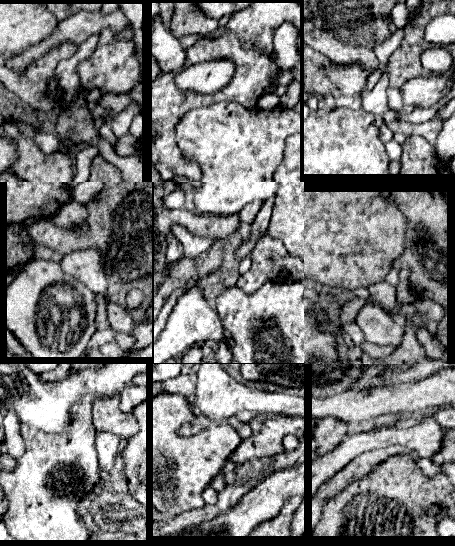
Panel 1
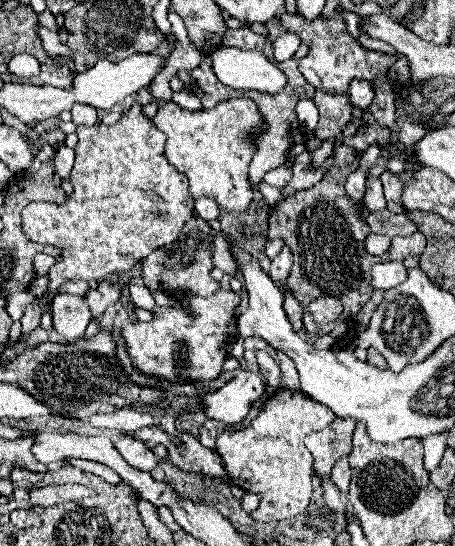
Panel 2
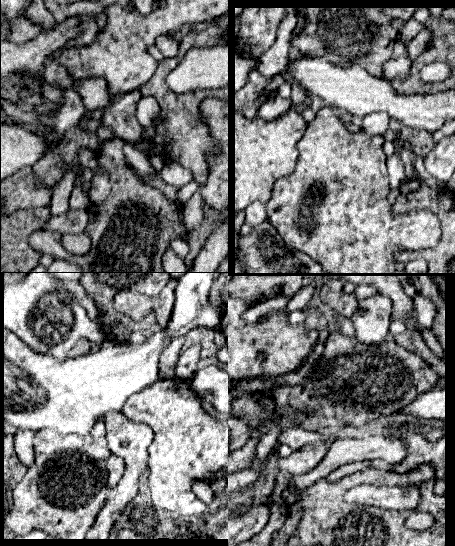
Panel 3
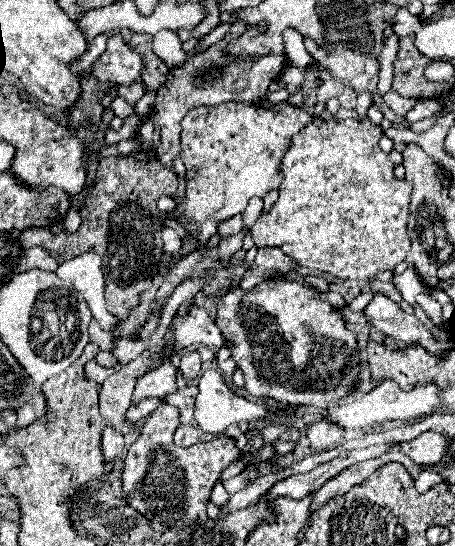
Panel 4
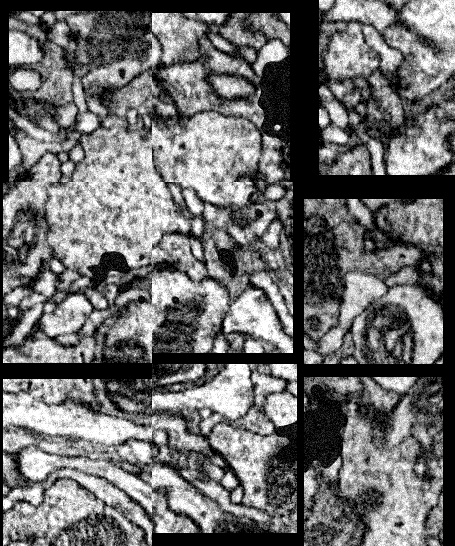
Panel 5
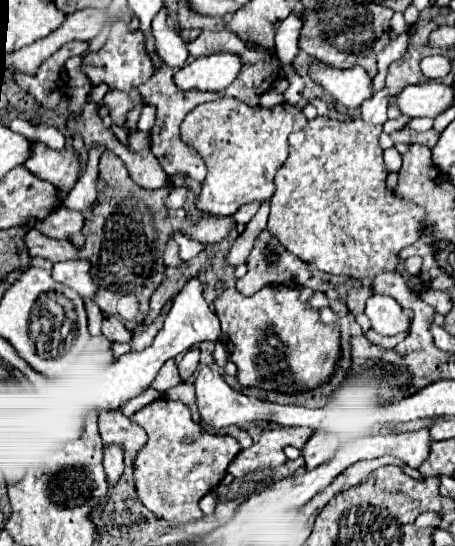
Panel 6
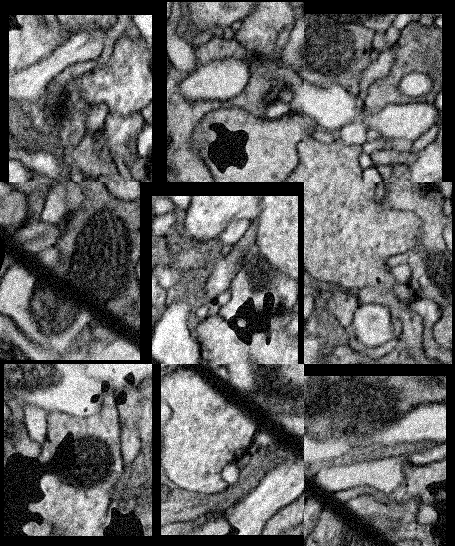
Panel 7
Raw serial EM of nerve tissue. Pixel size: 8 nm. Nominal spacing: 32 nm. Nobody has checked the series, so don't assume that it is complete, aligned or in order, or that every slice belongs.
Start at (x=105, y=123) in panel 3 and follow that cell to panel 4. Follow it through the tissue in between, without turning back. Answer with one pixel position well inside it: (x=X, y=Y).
(x=132, y=94)

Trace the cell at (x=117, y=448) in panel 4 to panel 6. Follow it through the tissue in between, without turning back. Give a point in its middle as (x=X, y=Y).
(x=114, y=462)

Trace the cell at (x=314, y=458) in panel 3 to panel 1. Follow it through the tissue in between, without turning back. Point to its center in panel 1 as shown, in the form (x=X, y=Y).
(x=330, y=434)

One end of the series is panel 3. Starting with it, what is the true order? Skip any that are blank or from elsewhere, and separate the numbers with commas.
3, 2, 7, 6, 1, 5, 4

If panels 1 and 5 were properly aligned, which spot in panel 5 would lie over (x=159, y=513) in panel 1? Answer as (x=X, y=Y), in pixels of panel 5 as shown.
(x=289, y=510)

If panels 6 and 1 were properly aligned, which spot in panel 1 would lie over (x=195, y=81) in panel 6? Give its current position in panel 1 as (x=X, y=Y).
(x=191, y=84)

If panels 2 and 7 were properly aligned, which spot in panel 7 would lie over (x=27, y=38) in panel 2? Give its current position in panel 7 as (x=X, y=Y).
(x=410, y=56)

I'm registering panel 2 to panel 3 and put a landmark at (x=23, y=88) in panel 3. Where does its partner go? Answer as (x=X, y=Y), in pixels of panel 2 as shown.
(x=432, y=89)

